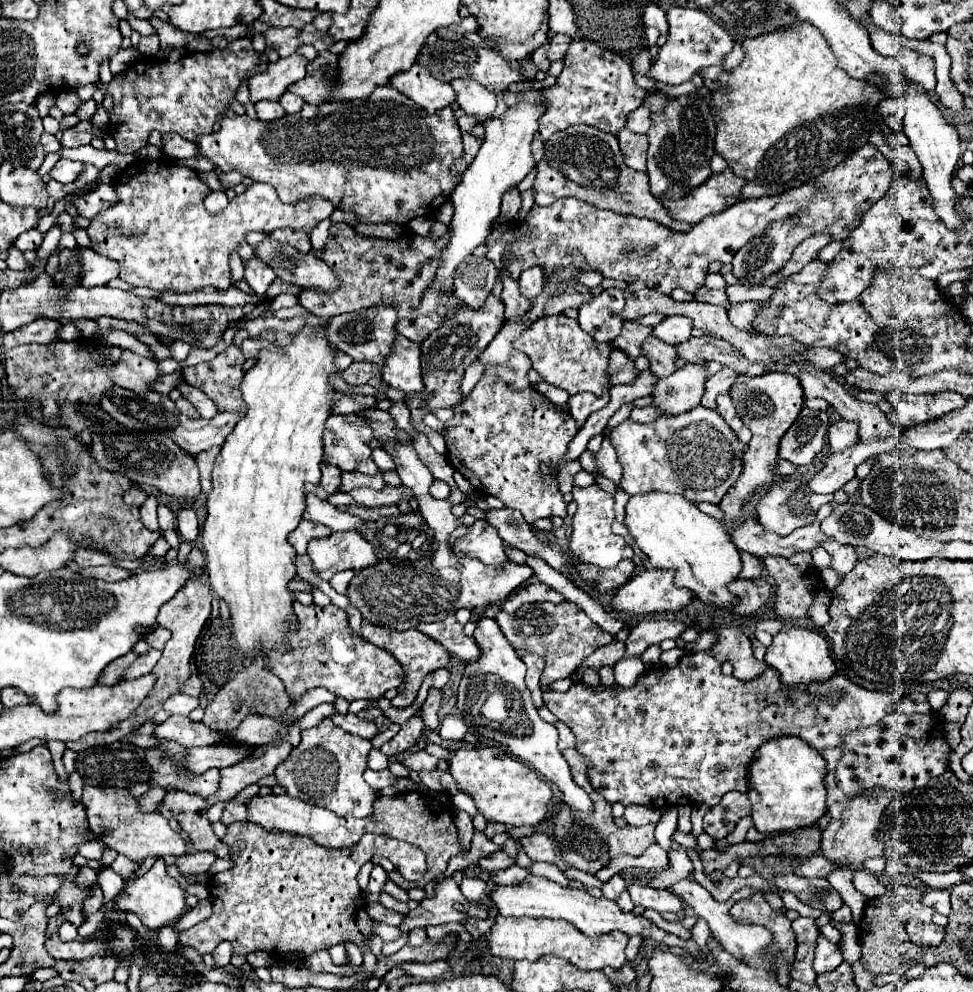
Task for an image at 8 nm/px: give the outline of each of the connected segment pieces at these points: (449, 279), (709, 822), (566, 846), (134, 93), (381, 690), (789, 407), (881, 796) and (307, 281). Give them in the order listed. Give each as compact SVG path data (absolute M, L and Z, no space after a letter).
M539 89L521 91L519 95L521 95L519 105L509 107L503 115L493 117L485 123L485 141L477 157L473 159L471 167L463 175L461 185L457 185L451 195L451 201L455 205L455 215L449 225L451 239L449 239L449 245L443 249L441 267L437 271L437 281L433 287L427 289L423 303L419 305L419 313L431 313L437 309L439 295L451 291L453 287L453 273L457 265L465 257L469 257L475 247L485 243L487 235L491 233L491 225L499 217L499 205L501 205L503 193L509 187L519 185L525 179L525 175L531 171L531 167L535 165L533 155L531 155L531 139L537 131L537 119L545 113L545 105L541 103Z
M729 791L727 795L723 795L723 805L719 803L709 809L709 813L703 819L705 821L703 829L713 839L723 839L735 829L739 819L747 817L749 813L751 813L751 803L747 795L739 791Z
M591 791L591 801L593 801L593 811L587 815L583 811L577 811L575 807L569 807L567 803L559 805L553 837L555 837L555 843L559 845L561 859L567 865L585 873L597 873L619 853L641 855L649 845L655 843L655 837L653 837L655 825L643 825L643 827L631 825L621 829L615 823L611 823L611 805L607 801L601 801L595 791Z
M241 37L231 41L225 49L217 49L211 53L189 53L185 57L181 57L177 63L169 63L169 61L153 61L153 59L137 59L133 65L129 65L127 71L113 75L111 83L101 83L97 81L95 85L99 89L103 89L105 95L113 97L113 111L109 115L111 119L111 137L117 143L117 151L119 153L137 153L139 149L143 149L147 145L147 137L153 129L161 131L161 133L169 133L175 131L181 137L195 141L195 137L199 135L207 135L213 133L213 123L217 119L217 115L221 111L227 109L229 101L235 99L235 91L239 89L243 79L249 79L255 73L261 73L267 65L267 55L263 55L263 59L259 61L259 55L255 53L251 39Z
M295 601L293 613L299 625L295 627L299 647L291 647L285 653L271 651L267 655L267 667L283 681L285 693L291 701L297 701L301 695L315 687L325 687L349 703L357 699L377 699L403 682L401 663L389 651L379 649L377 645L365 641L361 635L353 633L343 609L335 605L305 607Z
M781 371L763 373L759 377L741 373L741 375L737 375L737 381L731 385L729 395L731 395L731 401L733 401L741 421L753 433L753 437L749 441L749 449L743 455L743 473L737 479L735 487L727 493L727 497L719 505L723 509L727 521L737 521L741 517L741 505L751 497L751 493L755 493L757 489L771 485L775 481L773 467L779 459L777 457L779 439L785 435L785 431L793 425L793 421L801 413L805 397L803 397L803 387L801 387L799 379L795 375L781 373Z
M827 765L827 777L823 785L827 789L827 807L831 815L831 821L823 831L823 857L831 861L835 867L857 867L869 857L883 855L883 843L879 843L877 839L877 827L883 815L883 807L889 805L891 795L887 791L871 789L861 791L855 799L847 799L835 785L835 771L831 771L831 765Z
M265 235L265 239L259 241L253 251L277 273L279 279L287 283L297 283L299 287L315 287L319 291L335 291L335 287L339 287L327 263L311 253L301 253L287 243L279 243L271 235Z

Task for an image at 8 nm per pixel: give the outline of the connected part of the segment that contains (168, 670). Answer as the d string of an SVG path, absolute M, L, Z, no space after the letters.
M193 577L189 579L189 583L185 587L181 587L181 591L177 591L177 595L173 599L169 599L161 609L159 609L159 615L157 615L157 623L159 627L165 627L171 631L171 639L165 643L165 649L163 649L163 655L161 659L157 661L157 665L153 667L153 675L157 677L151 693L143 699L143 703L139 705L139 709L127 719L127 721L119 721L115 727L111 727L107 733L89 733L87 737L79 739L79 741L67 741L65 745L73 751L81 751L81 749L87 749L87 747L95 747L95 745L109 745L109 743L115 743L119 739L123 739L125 735L129 735L131 731L139 729L147 719L151 719L165 703L167 697L179 693L181 685L189 679L191 671L189 671L189 663L191 663L191 655L195 651L195 643L197 643L197 637L205 625L205 621L209 619L211 615L211 599L213 599L213 593L211 593L211 587L207 585L207 581L203 577Z

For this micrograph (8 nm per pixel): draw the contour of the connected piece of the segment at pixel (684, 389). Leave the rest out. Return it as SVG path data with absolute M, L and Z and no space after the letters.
M687 363L683 369L677 369L673 375L659 379L655 385L655 405L663 415L679 415L699 405L705 393L707 381L707 363Z

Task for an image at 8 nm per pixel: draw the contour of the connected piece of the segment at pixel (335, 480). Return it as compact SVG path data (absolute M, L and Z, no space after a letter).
M321 463L321 481L317 485L307 485L305 491L313 491L317 497L327 499L329 495L333 495L341 485L341 471L335 465L329 463Z

